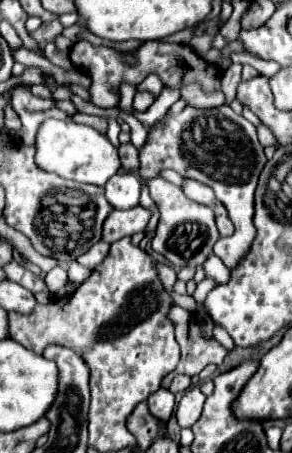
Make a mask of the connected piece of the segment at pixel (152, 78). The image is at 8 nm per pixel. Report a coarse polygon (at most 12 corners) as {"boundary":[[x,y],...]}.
{"boundary":[[149,74],[137,90],[149,90],[155,96],[161,92],[161,78]]}

